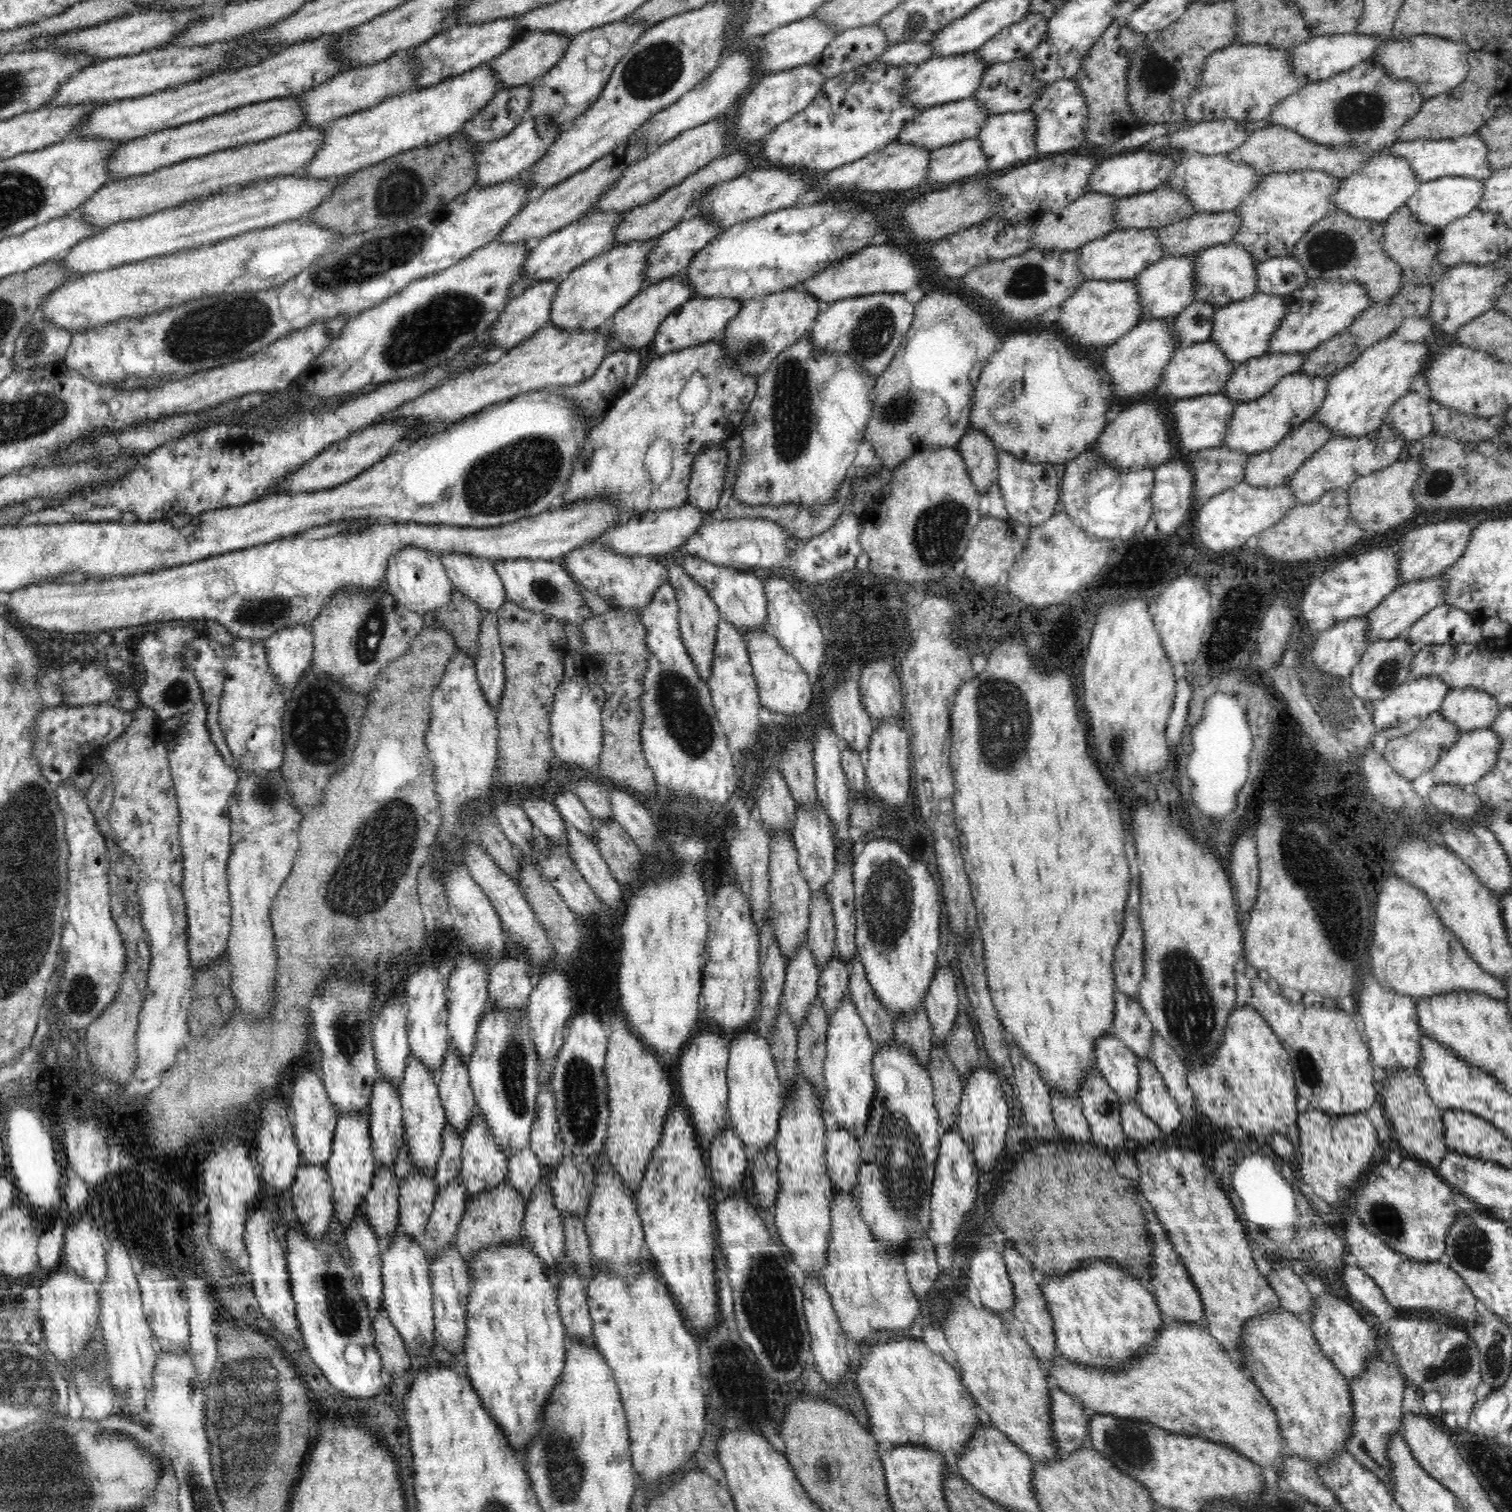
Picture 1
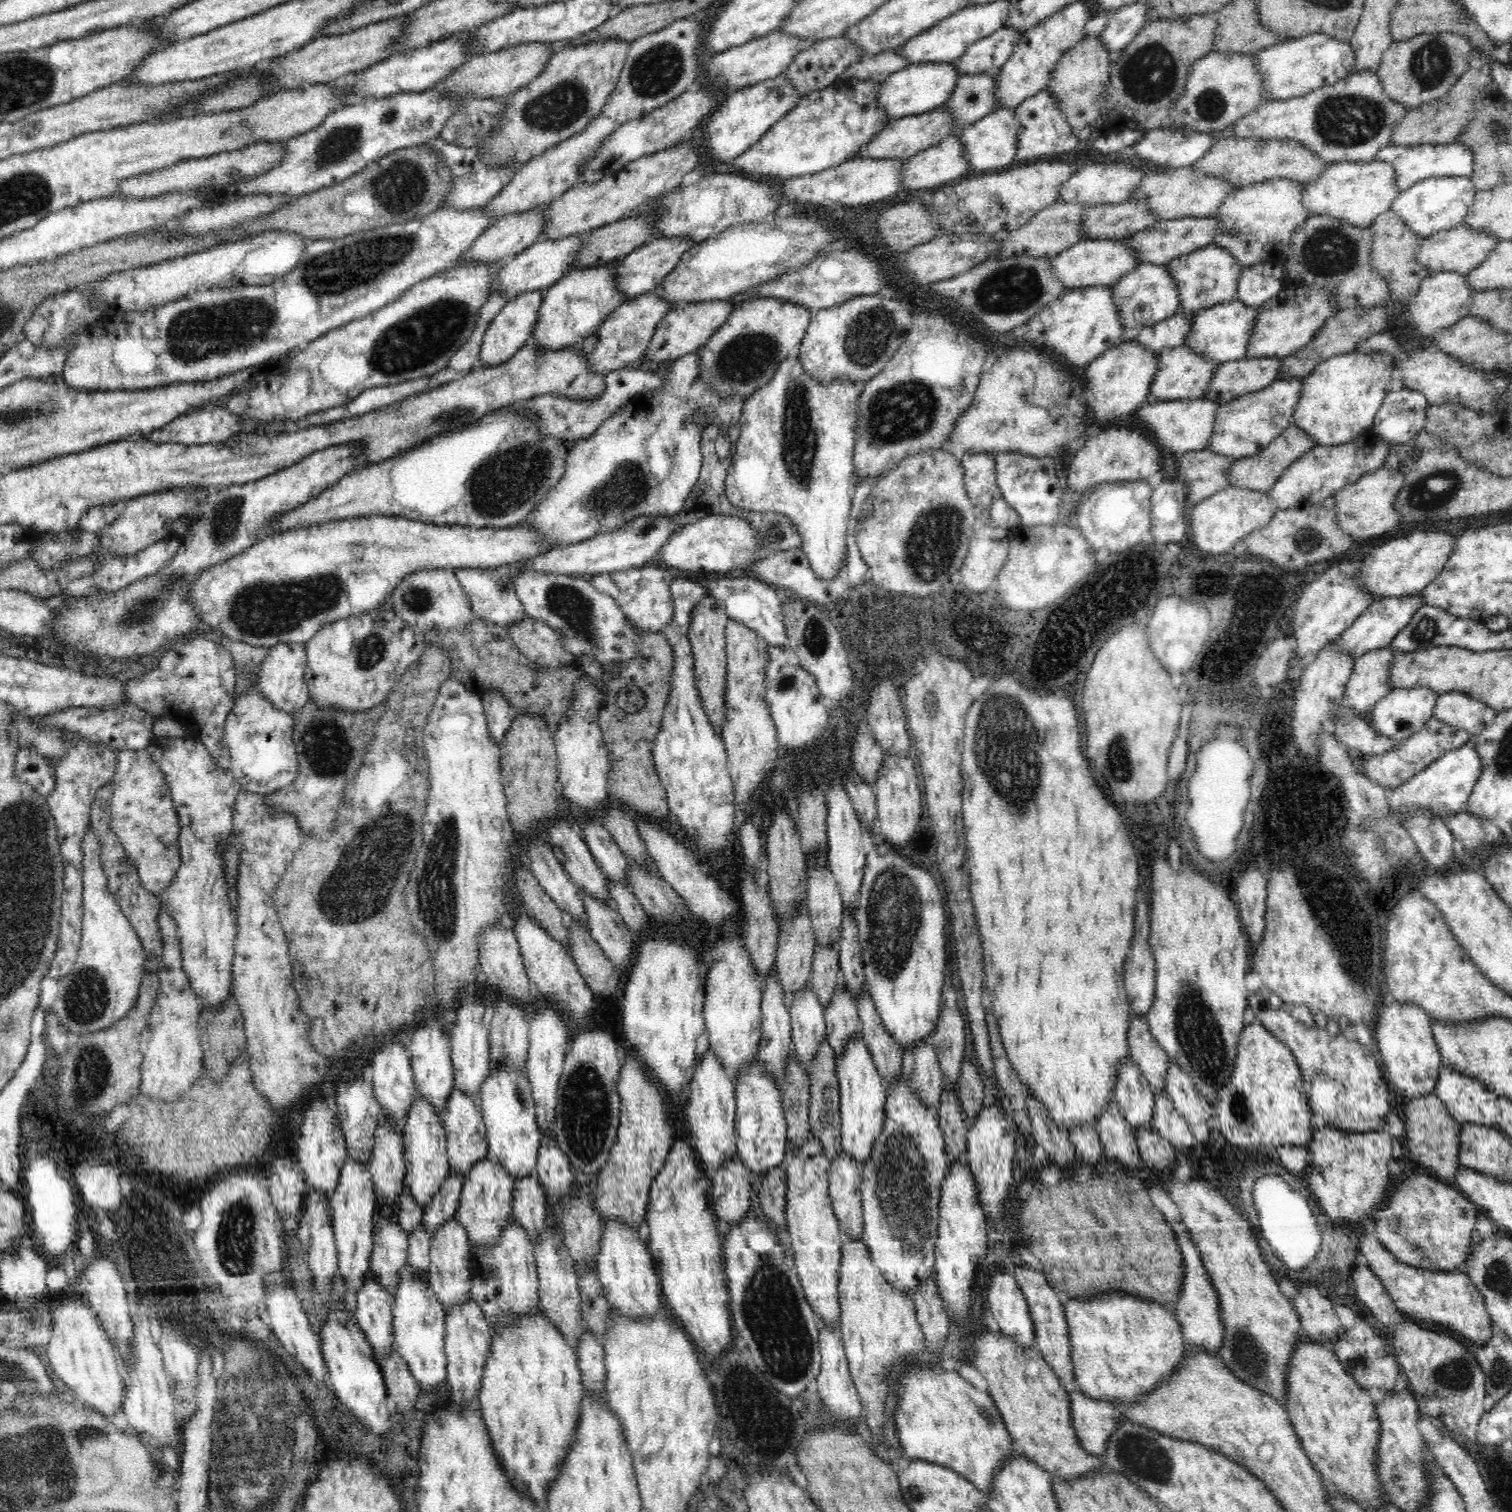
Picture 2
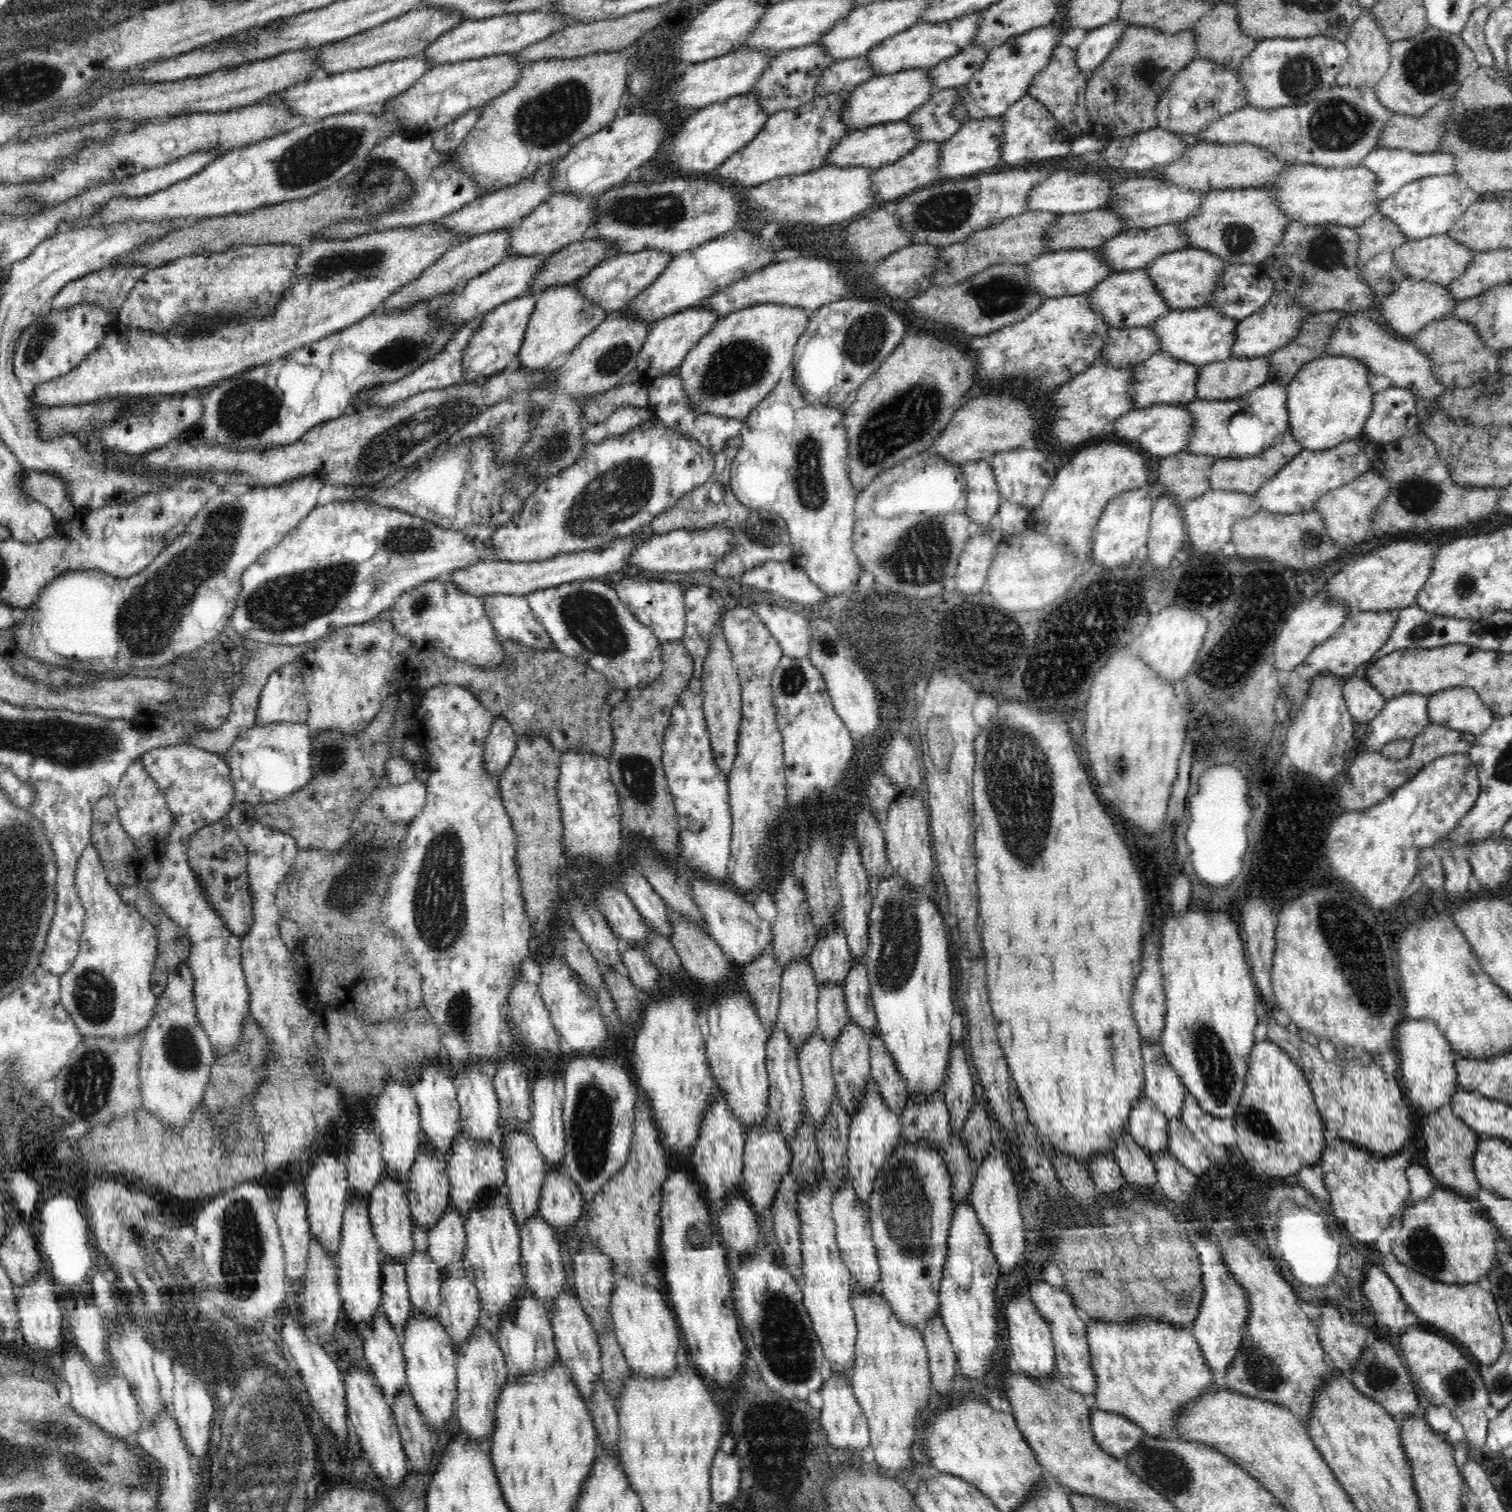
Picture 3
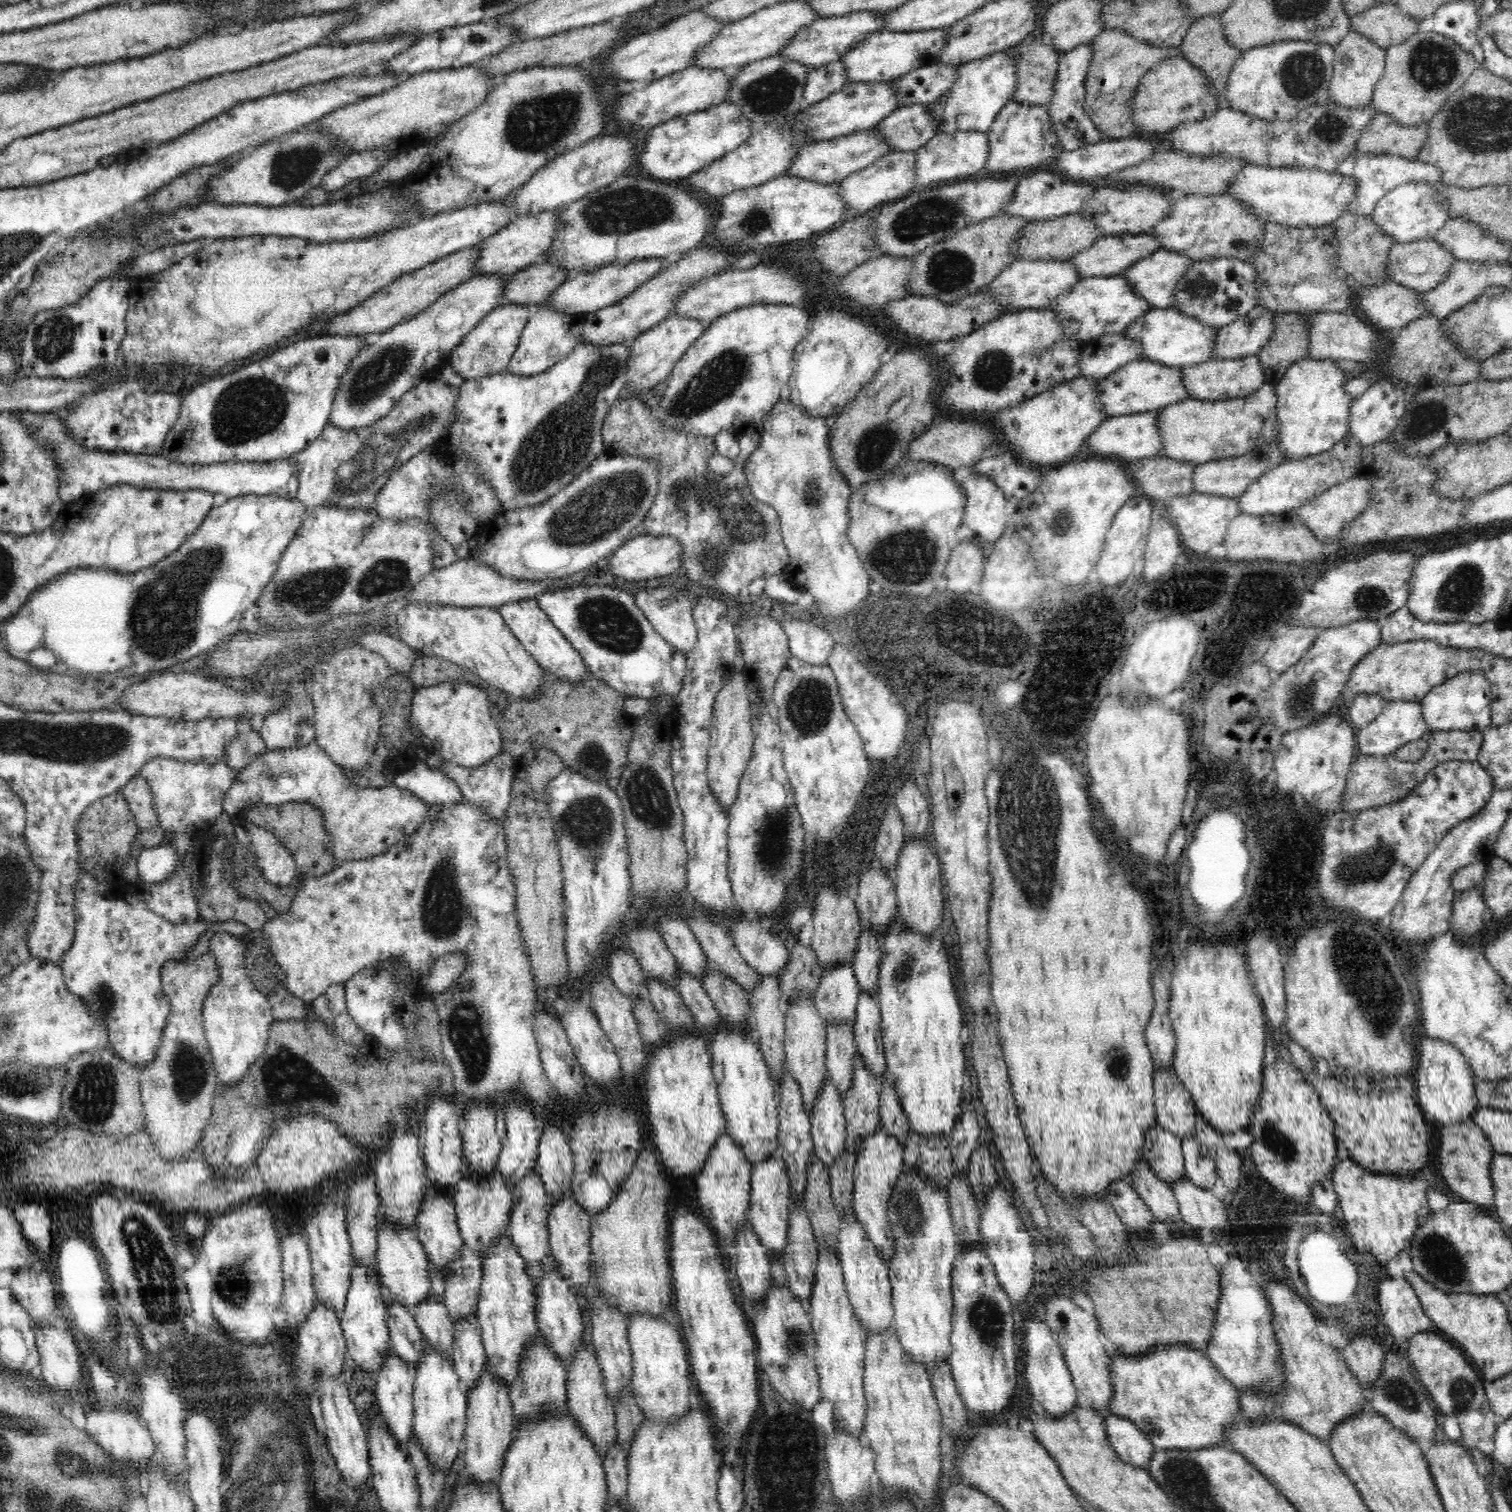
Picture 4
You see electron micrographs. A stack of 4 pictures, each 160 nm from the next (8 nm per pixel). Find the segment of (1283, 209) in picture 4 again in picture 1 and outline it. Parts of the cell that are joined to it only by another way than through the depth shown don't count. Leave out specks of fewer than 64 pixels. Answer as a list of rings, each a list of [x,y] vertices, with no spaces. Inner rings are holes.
[[[1380,154],[1364,165],[1364,168],[1360,168],[1352,176],[1341,180],[1341,188],[1332,201],[1334,201],[1334,208],[1337,208],[1337,212],[1344,211],[1358,219],[1384,222],[1388,220],[1390,214],[1394,214],[1398,208],[1406,205],[1421,184],[1408,160]]]

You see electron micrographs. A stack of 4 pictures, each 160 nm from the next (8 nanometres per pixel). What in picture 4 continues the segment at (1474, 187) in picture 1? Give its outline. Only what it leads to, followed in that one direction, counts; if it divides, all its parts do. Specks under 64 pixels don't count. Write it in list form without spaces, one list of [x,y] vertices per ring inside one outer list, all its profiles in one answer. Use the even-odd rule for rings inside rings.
[[[1410,182],[1398,186],[1377,202],[1371,214],[1372,219],[1378,223],[1380,231],[1390,235],[1396,243],[1409,243],[1422,239],[1432,240],[1436,232],[1446,224],[1447,220],[1451,219],[1446,201],[1439,198],[1437,188],[1440,186],[1442,186],[1440,182],[1438,184]]]

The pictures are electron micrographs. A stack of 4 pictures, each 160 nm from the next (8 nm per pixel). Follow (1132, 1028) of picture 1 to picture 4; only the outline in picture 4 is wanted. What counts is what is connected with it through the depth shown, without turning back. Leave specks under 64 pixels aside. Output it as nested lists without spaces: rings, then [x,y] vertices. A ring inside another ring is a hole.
[[[1172,1067],[1154,1071],[1158,1125],[1179,1137],[1193,1135],[1198,1110]]]

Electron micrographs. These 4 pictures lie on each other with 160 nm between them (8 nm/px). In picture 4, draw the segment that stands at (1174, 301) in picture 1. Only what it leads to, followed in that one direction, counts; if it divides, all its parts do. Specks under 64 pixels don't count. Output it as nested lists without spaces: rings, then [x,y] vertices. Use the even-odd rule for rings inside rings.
[[[1124,275],[1082,278],[1062,296],[1053,301],[1050,309],[1056,311],[1062,333],[1078,342],[1091,342],[1106,333],[1125,333],[1126,328],[1152,309],[1146,299],[1134,293]]]

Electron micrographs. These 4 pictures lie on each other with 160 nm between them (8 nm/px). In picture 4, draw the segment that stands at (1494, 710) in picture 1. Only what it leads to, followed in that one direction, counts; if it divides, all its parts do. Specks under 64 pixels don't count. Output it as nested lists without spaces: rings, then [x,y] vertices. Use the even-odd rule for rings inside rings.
[[[1463,671],[1451,680],[1435,686],[1423,696],[1421,705],[1426,721],[1426,734],[1444,731],[1484,732],[1491,725],[1491,686],[1482,671]]]

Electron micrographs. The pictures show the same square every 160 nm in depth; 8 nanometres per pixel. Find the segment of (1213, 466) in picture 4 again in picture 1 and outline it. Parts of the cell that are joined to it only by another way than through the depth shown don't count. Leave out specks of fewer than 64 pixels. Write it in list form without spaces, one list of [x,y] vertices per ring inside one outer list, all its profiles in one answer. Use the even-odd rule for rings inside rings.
[[[1315,417],[1304,424],[1300,424],[1300,426],[1292,428],[1276,448],[1249,455],[1248,460],[1246,460],[1246,470],[1244,470],[1244,481],[1255,487],[1288,485],[1288,482],[1294,476],[1294,472],[1323,444],[1326,444],[1332,436],[1330,429]]]

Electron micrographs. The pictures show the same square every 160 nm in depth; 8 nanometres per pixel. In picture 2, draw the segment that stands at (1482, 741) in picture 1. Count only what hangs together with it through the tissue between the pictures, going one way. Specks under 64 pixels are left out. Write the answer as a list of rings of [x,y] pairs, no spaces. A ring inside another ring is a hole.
[[[1472,737],[1468,740],[1468,744],[1445,752],[1444,756],[1438,757],[1438,760],[1435,760],[1428,768],[1412,776],[1406,784],[1389,792],[1388,803],[1396,821],[1403,826],[1405,816],[1414,807],[1420,807],[1422,811],[1428,811],[1434,817],[1442,818],[1464,809],[1482,772],[1482,759],[1476,750],[1477,740]]]

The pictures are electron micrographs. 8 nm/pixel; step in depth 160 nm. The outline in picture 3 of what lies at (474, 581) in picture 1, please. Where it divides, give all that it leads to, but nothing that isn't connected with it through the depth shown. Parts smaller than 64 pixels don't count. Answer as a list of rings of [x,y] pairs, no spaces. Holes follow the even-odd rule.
[[[496,595],[481,600],[499,638],[544,652],[554,647],[552,637],[534,617],[525,596]]]

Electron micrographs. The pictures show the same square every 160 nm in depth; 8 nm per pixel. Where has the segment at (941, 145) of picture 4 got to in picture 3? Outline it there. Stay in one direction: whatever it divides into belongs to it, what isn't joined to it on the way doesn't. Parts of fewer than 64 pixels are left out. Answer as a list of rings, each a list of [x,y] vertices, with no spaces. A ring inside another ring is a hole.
[[[1003,118],[967,120],[957,134],[942,143],[942,157],[938,163],[939,180],[958,179],[980,174],[988,168],[998,168],[1003,146]]]

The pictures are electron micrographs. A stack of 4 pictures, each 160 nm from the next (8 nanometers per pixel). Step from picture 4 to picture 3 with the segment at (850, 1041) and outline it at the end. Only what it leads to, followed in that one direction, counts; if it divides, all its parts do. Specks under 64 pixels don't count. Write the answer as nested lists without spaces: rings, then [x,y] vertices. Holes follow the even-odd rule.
[[[822,983],[818,987],[817,1019],[819,1030],[830,1045],[847,1023],[849,1014],[842,985]]]

